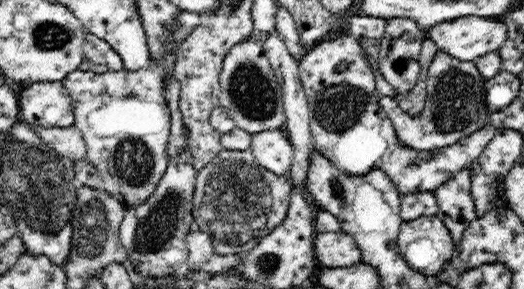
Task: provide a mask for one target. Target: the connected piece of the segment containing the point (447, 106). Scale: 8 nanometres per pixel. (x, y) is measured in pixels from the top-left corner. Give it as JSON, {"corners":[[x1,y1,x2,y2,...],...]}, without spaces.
{"corners":[[439,50,428,67,425,105,419,115,412,117,402,112,394,97,380,97,379,103,392,121,402,145,417,151,441,149,490,123,491,112,485,103,486,81,474,61,461,61]]}

